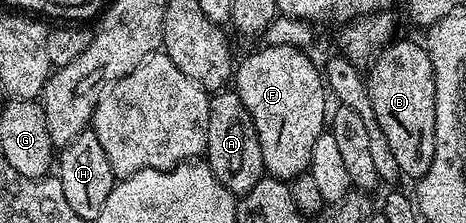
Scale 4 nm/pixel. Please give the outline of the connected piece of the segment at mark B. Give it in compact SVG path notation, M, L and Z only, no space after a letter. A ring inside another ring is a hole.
M399 40L389 45L372 62L371 73L368 71L365 79L367 93L373 102L373 114L377 114L377 122L385 133L385 142L389 142L389 150L393 150L393 158L397 158L400 173L412 178L425 175L429 166L433 166L435 153L435 75L426 47L422 43L414 44L411 40Z

